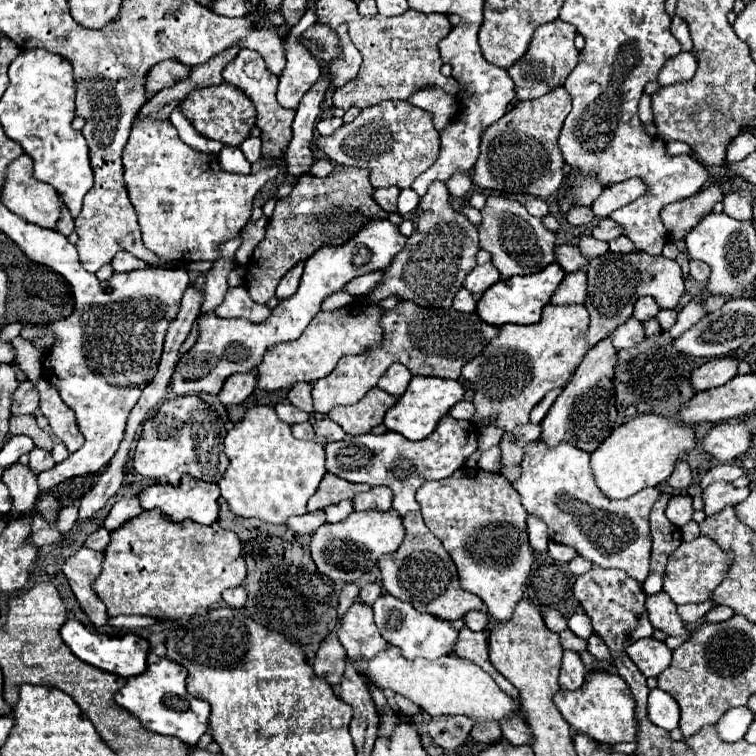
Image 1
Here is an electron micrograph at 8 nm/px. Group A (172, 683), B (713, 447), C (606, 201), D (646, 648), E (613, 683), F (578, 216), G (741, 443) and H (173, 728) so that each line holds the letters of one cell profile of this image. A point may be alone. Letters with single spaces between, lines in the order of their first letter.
A H
B G
C
D
E
F

